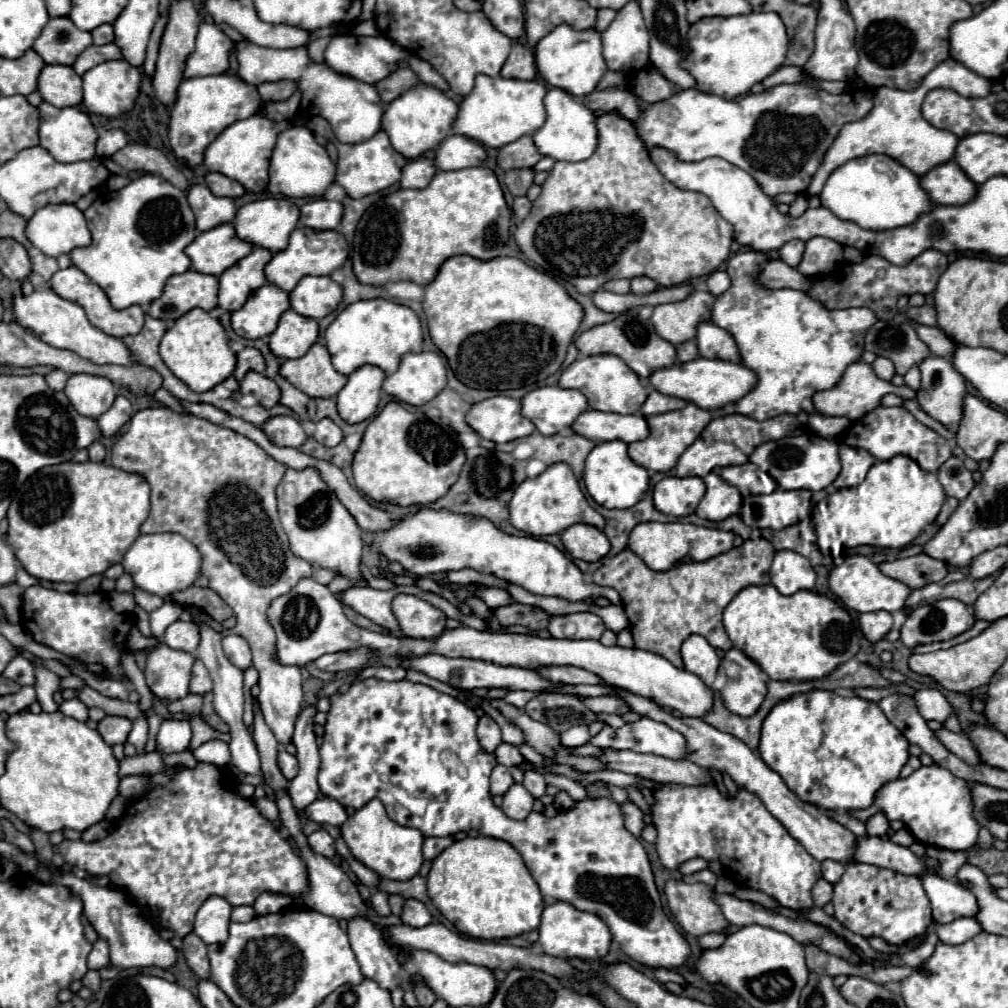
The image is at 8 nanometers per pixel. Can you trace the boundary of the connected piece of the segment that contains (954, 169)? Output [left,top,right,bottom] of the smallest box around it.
[921,161,977,205]

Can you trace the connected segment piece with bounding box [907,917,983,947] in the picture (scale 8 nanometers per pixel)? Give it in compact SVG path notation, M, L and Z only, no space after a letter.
M963 917L955 919L947 925L939 925L939 923L933 921L923 935L917 935L915 939L909 939L907 945L911 945L911 947L919 945L923 939L927 939L929 933L935 933L939 937L939 941L945 943L945 945L961 945L961 943L973 939L975 935L983 933L983 927L979 925L977 919L963 919Z

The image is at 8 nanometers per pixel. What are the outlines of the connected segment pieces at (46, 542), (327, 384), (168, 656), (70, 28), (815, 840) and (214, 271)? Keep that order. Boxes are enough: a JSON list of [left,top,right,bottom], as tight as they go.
[[7,461,151,583],[281,343,347,399],[145,643,195,701],[33,17,91,65],[607,685,857,863],[185,223,253,277]]

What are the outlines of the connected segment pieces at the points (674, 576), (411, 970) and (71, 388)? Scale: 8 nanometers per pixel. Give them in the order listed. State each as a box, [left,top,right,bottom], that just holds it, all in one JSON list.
[[593,539,775,667],[403,951,497,1007],[63,373,117,419]]

